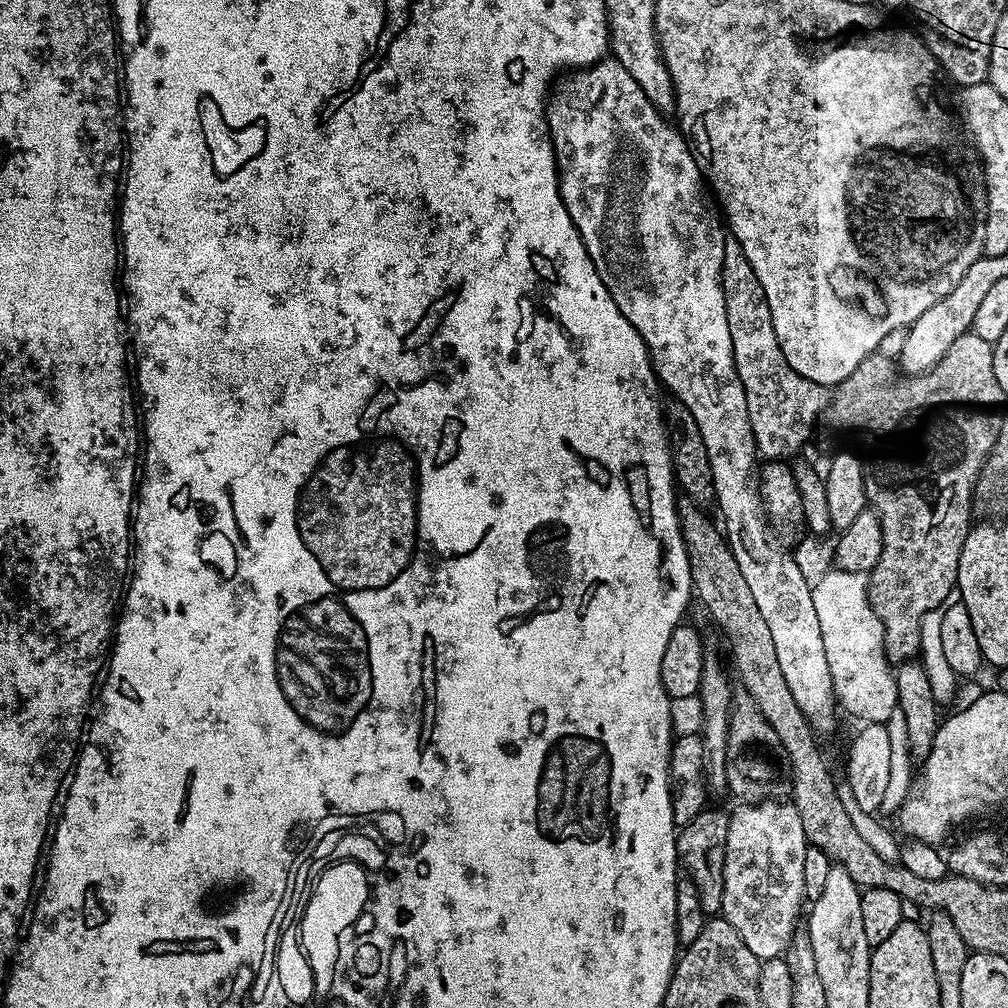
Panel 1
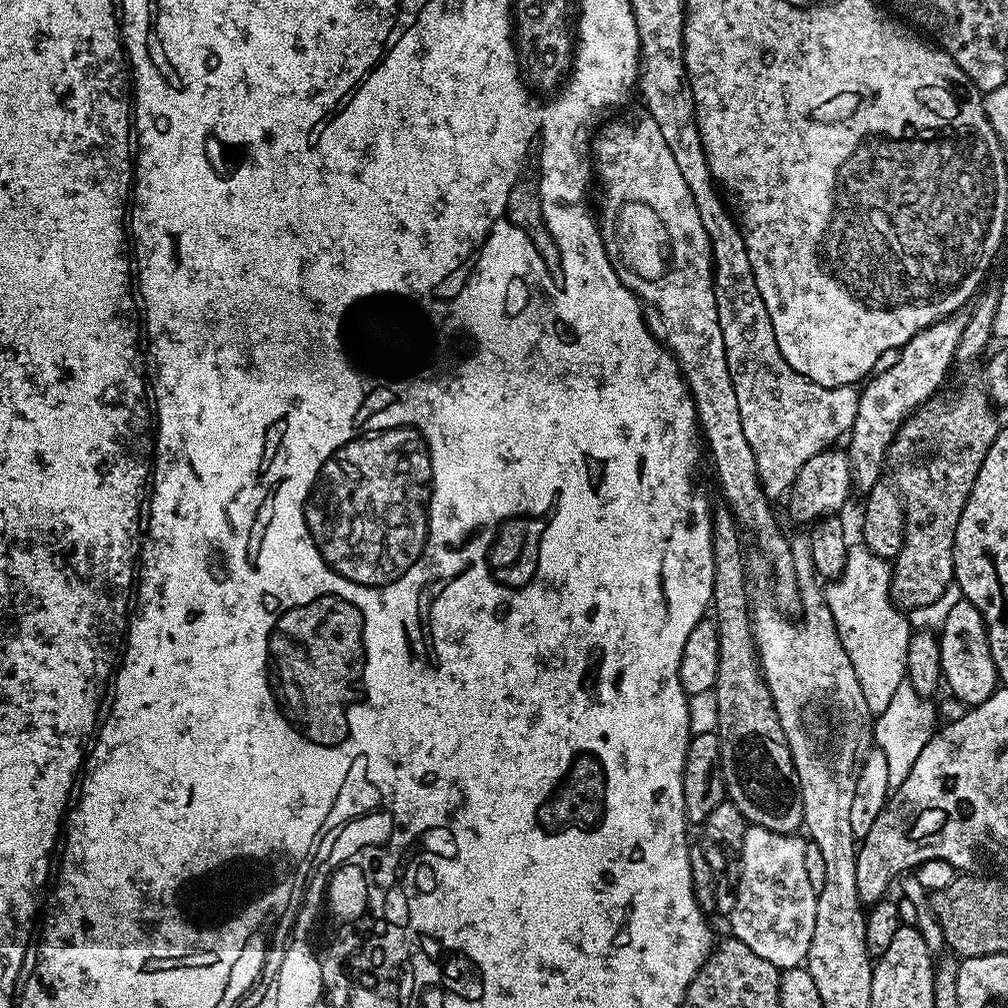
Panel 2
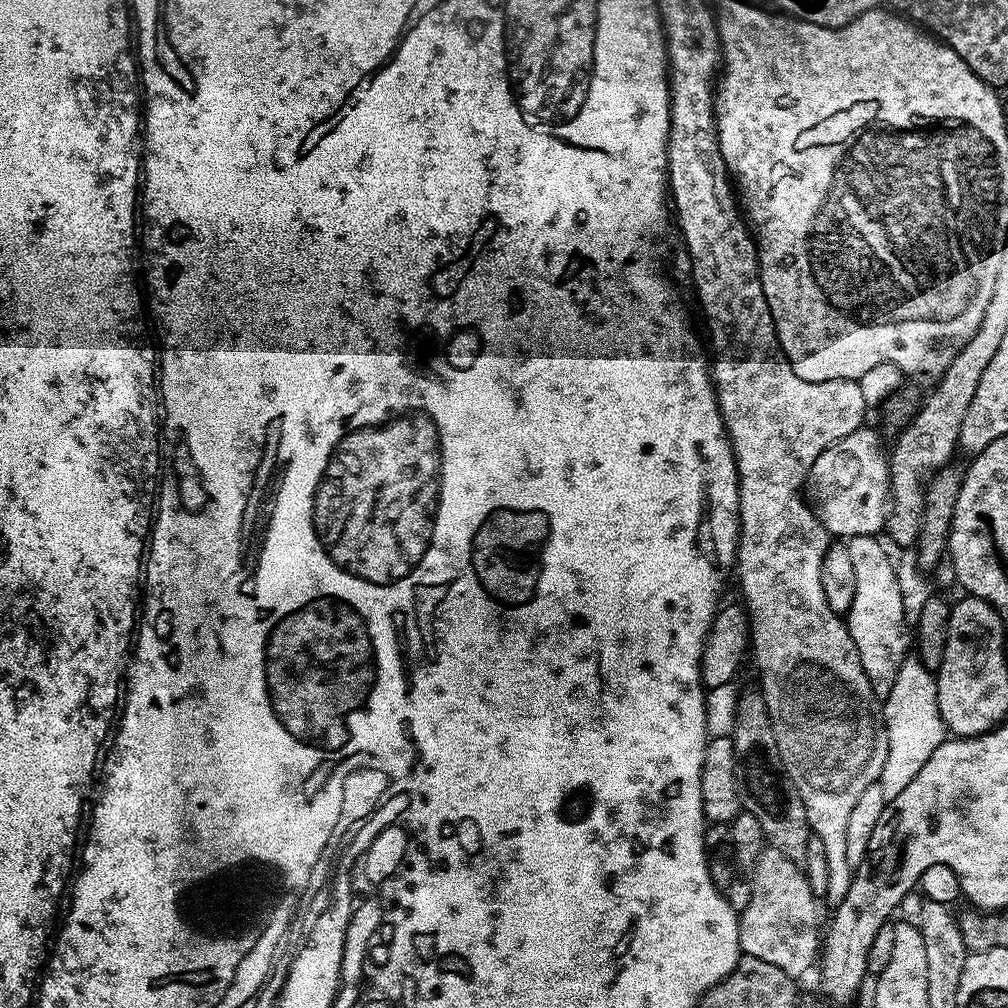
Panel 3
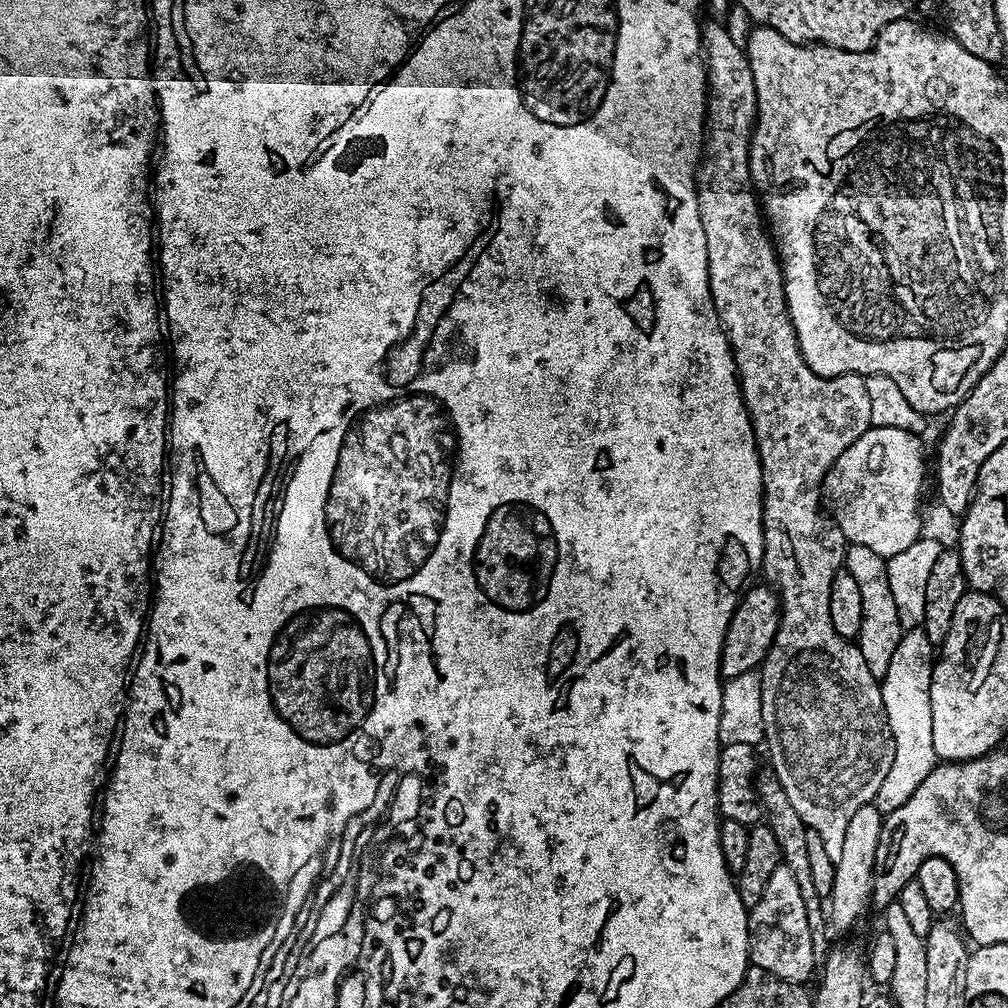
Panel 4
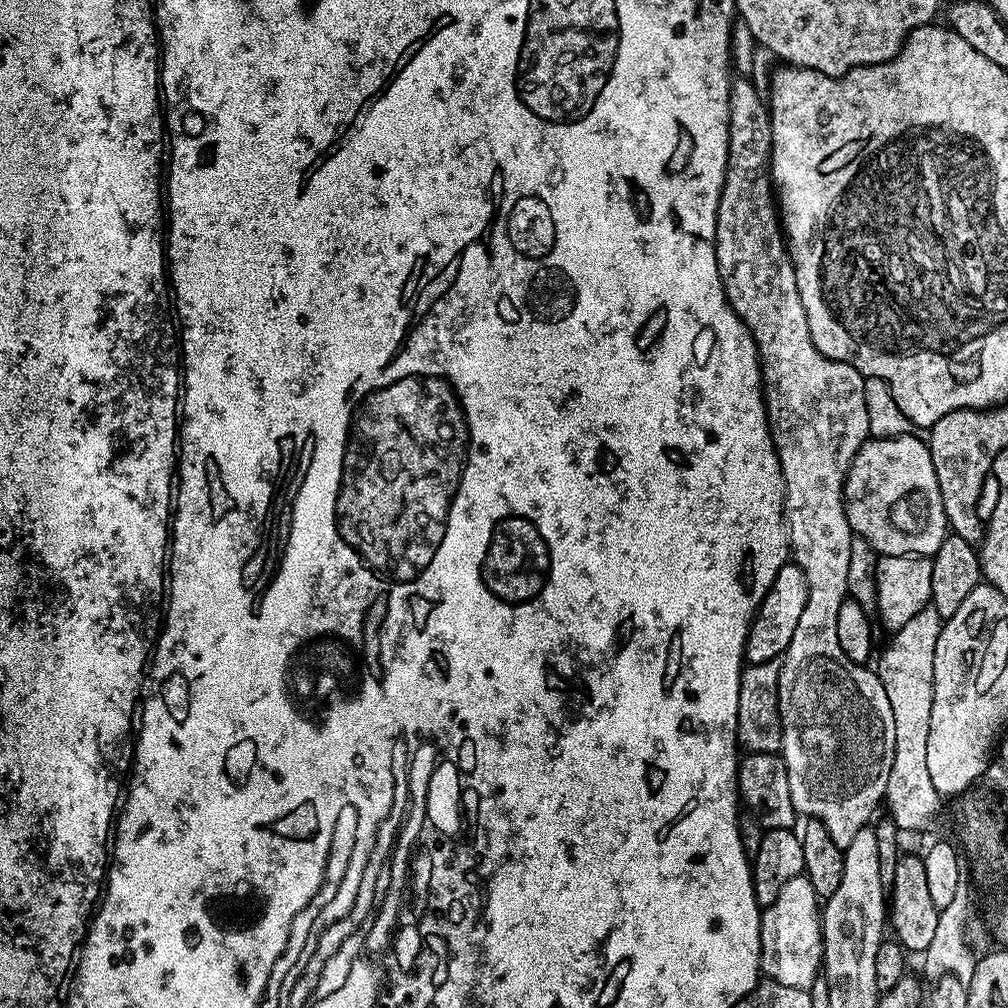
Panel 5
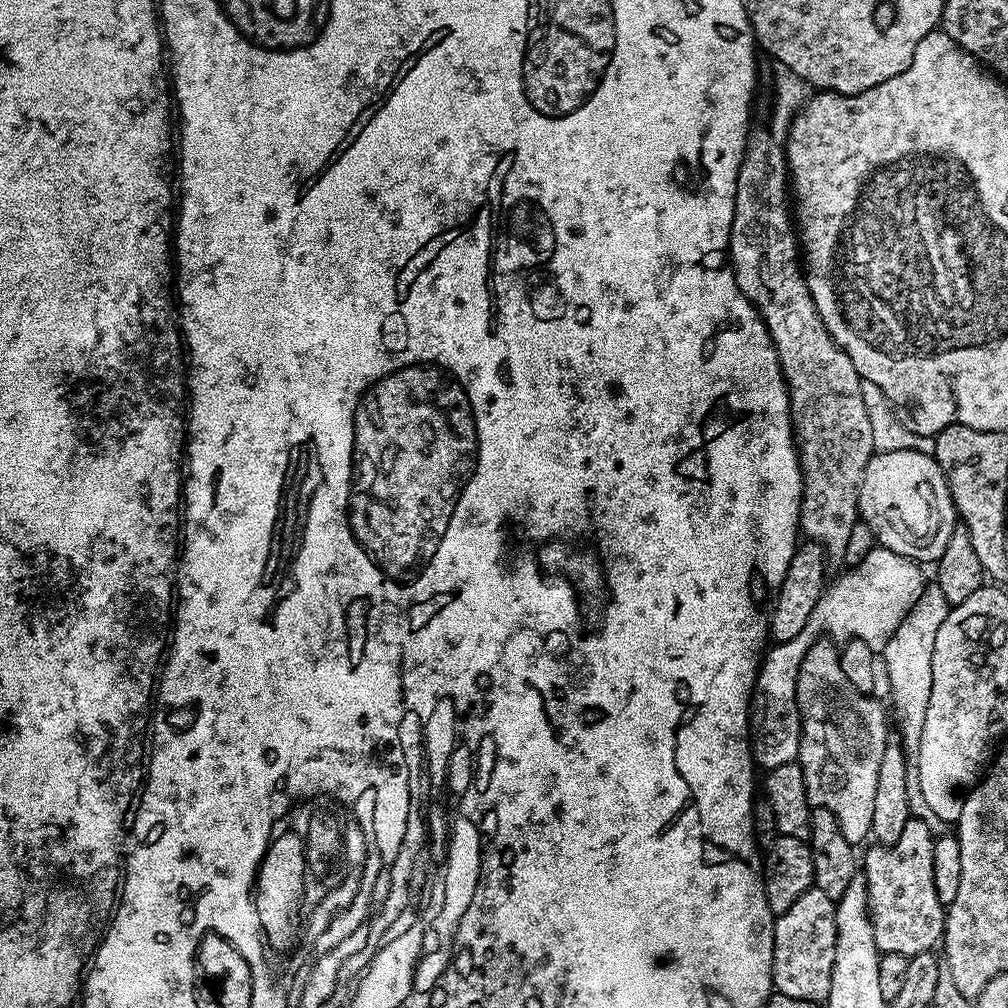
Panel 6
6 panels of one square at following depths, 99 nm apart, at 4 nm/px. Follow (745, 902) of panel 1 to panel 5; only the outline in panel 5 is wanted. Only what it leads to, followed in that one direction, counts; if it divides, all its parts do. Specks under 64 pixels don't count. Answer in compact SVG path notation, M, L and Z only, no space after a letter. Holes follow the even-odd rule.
M808 877L790 878L770 906L760 914L760 971L782 986L811 989L824 962L822 901Z

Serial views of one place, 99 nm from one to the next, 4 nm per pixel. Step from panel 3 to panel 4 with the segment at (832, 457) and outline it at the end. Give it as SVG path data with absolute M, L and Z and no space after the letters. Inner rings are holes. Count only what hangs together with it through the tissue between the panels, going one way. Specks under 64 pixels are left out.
M868 427L853 444L832 461L824 475L822 500L827 515L848 544L870 546L874 554L885 558L902 554L906 546L920 539L920 512L916 509L916 492L924 488L924 460L920 457L919 439L905 429Z

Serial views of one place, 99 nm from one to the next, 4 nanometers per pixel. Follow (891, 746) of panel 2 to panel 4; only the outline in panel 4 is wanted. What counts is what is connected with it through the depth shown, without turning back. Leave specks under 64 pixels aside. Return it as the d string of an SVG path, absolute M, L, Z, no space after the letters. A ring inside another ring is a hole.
M923 627L905 631L898 642L898 650L894 650L894 658L890 660L890 670L882 677L880 689L890 734L894 738L894 762L890 762L890 770L874 801L881 814L902 806L902 802L906 802L910 794L922 786L926 774L930 774L938 763L930 718L933 652L933 645L925 638Z

